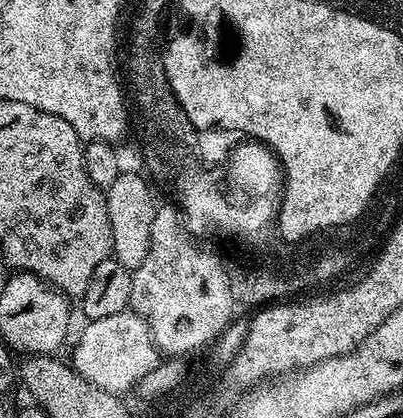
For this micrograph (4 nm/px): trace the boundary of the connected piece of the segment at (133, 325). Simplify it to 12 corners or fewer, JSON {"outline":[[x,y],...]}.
{"outline":[[128,308],[90,320],[73,365],[126,395],[159,365],[149,324]]}

